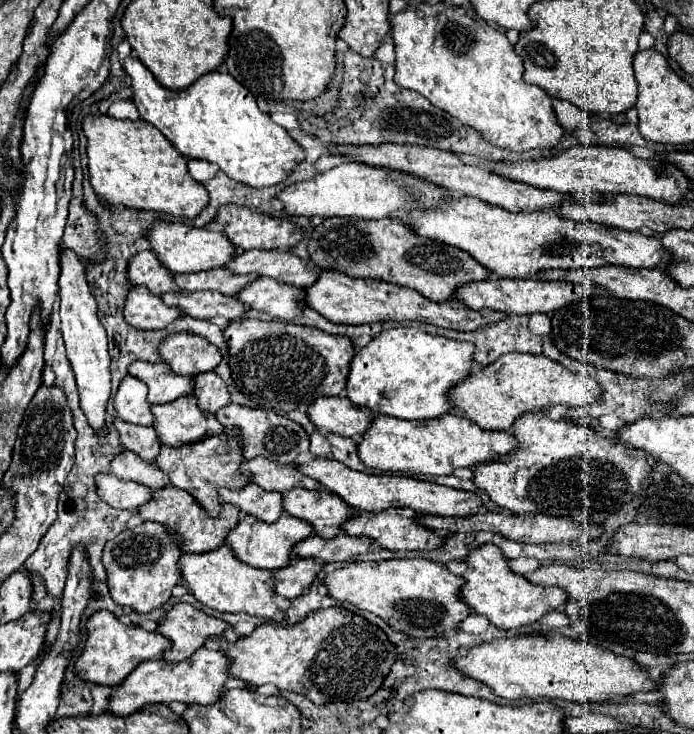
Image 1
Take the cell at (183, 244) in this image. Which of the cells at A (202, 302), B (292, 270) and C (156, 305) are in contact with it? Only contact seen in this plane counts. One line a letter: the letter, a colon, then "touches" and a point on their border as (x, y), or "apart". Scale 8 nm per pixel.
A: apart
B: touches (231, 259)
C: apart

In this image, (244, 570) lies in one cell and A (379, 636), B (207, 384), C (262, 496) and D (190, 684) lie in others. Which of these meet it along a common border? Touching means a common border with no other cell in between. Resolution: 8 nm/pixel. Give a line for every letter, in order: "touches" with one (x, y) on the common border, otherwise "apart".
A: touches (275, 622)
B: apart
C: apart
D: apart

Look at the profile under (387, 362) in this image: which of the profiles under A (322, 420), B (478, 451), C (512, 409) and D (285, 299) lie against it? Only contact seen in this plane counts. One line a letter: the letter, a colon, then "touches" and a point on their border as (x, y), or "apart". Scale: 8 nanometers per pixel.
A: touches (358, 405)
B: touches (413, 419)
C: touches (455, 386)
D: apart

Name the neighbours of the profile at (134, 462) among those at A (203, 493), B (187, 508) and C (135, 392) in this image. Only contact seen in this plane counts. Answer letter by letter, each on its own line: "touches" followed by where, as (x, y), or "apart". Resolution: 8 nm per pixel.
A: touches (163, 471)
B: touches (161, 488)
C: apart

